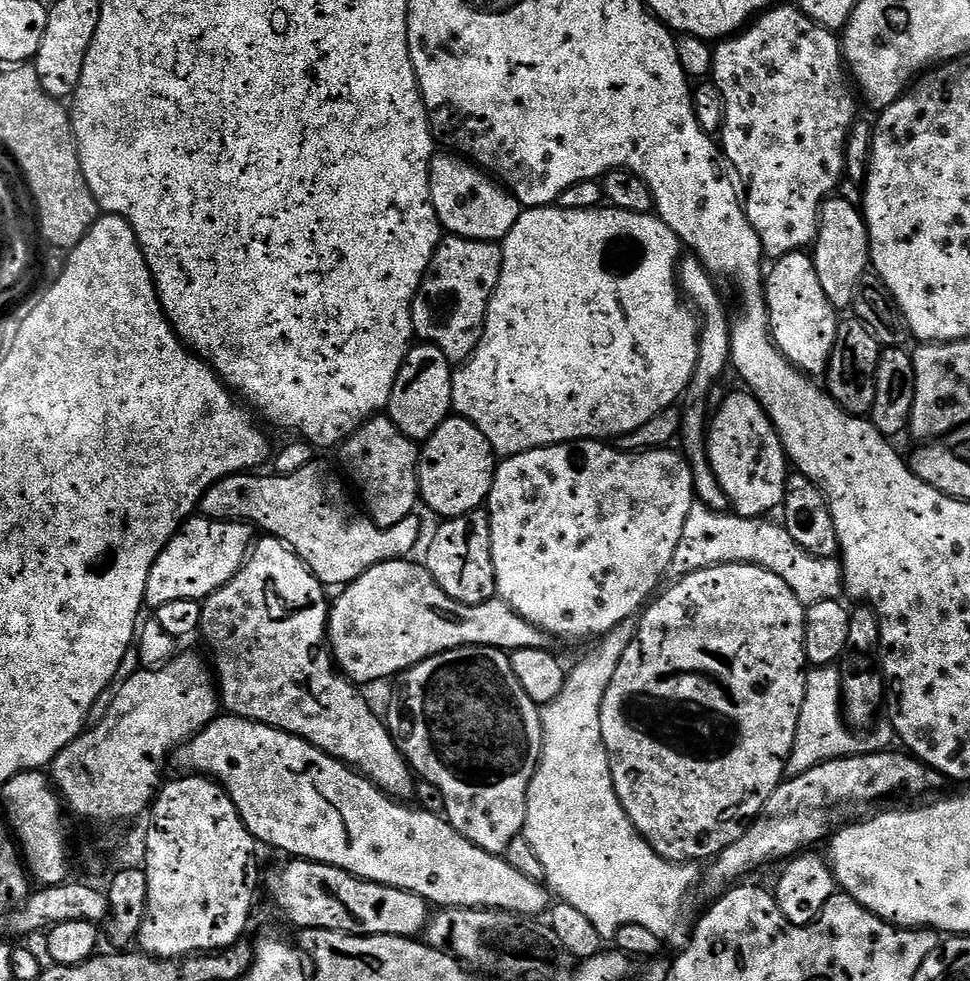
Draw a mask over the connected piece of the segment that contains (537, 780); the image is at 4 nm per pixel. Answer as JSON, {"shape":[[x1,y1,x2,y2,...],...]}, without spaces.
{"shape":[[636,616,626,618,614,626,606,635,595,641,596,649,585,660,577,662,565,675,560,693,540,708,544,745,540,751,540,761,536,763,536,772,528,787,526,798,526,822,522,835,530,842,534,854,538,854,542,867,546,869,546,884,553,893,556,892,563,903,575,906,581,914,590,918,593,926,598,926,601,938,615,937,616,932,627,924,646,926,650,934,657,936,665,945,673,944,676,950,683,949,690,939,690,928,684,925,684,903,696,883,701,883,702,872,695,863,674,864,663,860,637,834,630,822,626,810,618,802,614,782,610,774,608,751,602,742,602,698,626,646,636,636]]}

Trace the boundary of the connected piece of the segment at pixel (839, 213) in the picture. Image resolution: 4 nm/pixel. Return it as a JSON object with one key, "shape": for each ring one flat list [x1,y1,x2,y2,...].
{"shape":[[837,196,824,201,820,208,820,226,812,248,812,261,818,282,822,282,822,290,826,290,826,298,830,298,833,308,851,309,854,286,858,286,858,278,865,276,870,268,868,228,859,207]]}

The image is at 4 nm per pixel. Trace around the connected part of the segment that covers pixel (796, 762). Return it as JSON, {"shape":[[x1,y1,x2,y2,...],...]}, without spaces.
{"shape":[[812,666,807,669,807,673,806,694,802,698,802,710,798,714,798,730,794,734,792,752,788,755,786,772,789,777,806,774,806,770,823,764,825,760,838,760,841,756,861,754,869,756,875,752,886,752,897,743,897,734,892,729,891,719,888,718,873,723,863,735,853,731,842,711,839,667]]}

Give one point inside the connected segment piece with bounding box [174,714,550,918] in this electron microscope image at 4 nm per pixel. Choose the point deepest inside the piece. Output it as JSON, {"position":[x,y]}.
{"position":[296,798]}

